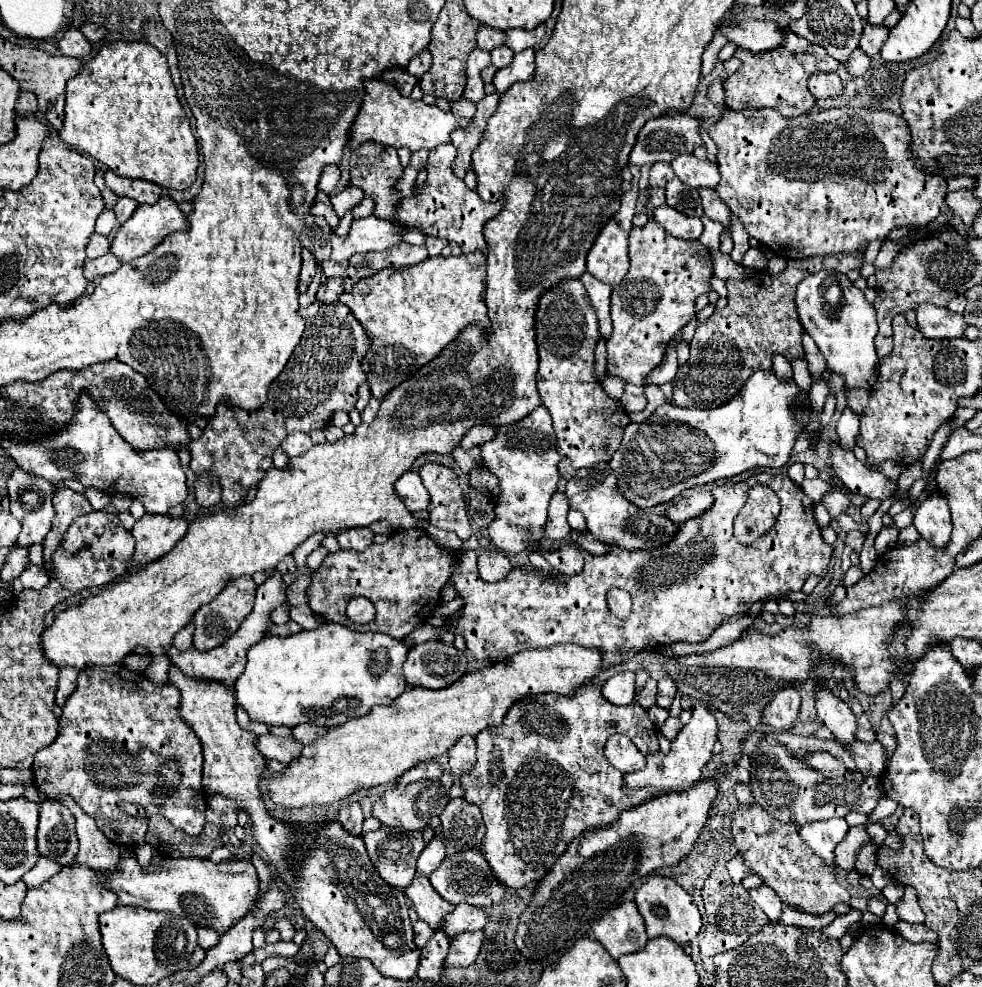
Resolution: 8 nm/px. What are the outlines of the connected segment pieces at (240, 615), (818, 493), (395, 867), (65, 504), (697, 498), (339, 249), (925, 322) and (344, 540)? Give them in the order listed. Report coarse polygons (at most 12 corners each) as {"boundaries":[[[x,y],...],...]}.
{"boundaries":[[[241,576],[193,616],[193,648],[223,644],[249,616],[255,584]],[[803,480],[801,488],[813,502],[819,502],[833,488],[845,490],[841,482]],[[419,830],[367,832],[363,842],[379,876],[411,884],[423,850]],[[69,488],[55,490],[55,520],[45,536],[45,568],[51,574],[51,556],[59,548],[71,522],[91,504]],[[695,490],[671,504],[669,520],[697,518],[713,504],[707,490]],[[377,216],[353,220],[345,238],[331,236],[321,274],[339,278],[357,252],[401,242],[403,226]],[[921,304],[917,328],[927,338],[963,336],[965,320],[935,304]],[[351,528],[337,534],[341,548],[365,550],[373,544],[371,528]]]}

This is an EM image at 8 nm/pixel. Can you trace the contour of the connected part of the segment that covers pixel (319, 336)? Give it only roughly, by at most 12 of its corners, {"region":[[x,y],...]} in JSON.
{"region":[[341,302],[305,334],[257,412],[219,404],[189,446],[235,506],[285,436],[363,412],[371,340]]}

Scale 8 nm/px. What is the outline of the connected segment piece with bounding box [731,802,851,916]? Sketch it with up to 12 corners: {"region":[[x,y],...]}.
{"region":[[757,802],[731,834],[751,874],[815,916],[849,892]]}

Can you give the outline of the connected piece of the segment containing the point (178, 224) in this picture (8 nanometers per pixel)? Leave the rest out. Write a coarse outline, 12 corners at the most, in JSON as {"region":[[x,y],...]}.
{"region":[[167,192],[119,228],[111,252],[129,262],[189,228]]}

